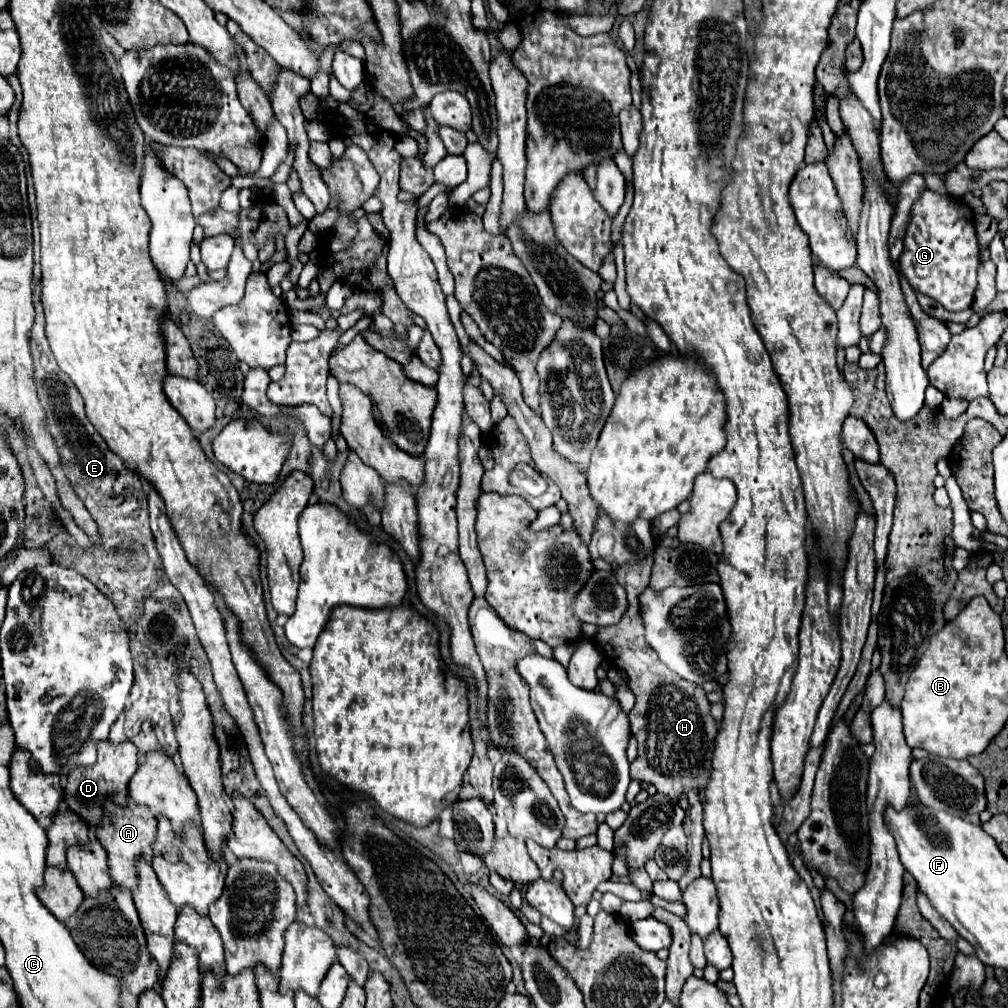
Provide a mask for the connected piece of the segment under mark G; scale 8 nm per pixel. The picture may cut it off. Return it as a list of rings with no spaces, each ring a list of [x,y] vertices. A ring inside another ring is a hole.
[[[926,189],[912,207],[912,219],[906,229],[904,253],[900,257],[900,269],[908,277],[910,285],[936,299],[948,311],[964,311],[972,307],[978,287],[976,271],[980,265],[980,247],[976,247],[974,215],[956,199],[942,197]]]

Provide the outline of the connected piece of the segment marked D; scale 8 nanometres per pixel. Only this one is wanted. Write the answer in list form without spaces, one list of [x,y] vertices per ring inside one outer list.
[[[110,741],[98,743],[98,761],[92,767],[76,767],[68,775],[68,783],[64,787],[66,809],[74,811],[88,827],[96,829],[104,821],[104,803],[110,799],[116,805],[126,807],[128,803],[128,783],[138,771],[138,751],[132,743],[112,745]]]

